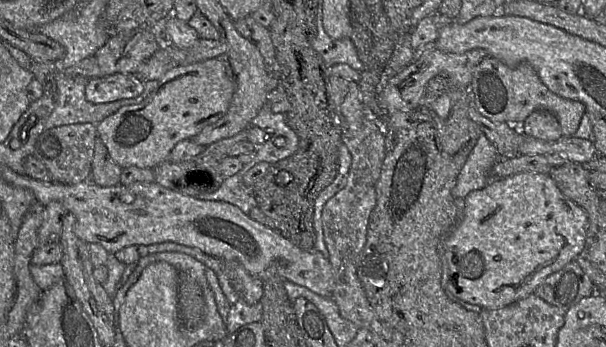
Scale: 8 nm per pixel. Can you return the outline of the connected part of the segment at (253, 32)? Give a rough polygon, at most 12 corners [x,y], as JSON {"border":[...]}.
{"border":[[251,16],[234,21],[237,31],[274,67],[276,51],[268,28]]}

